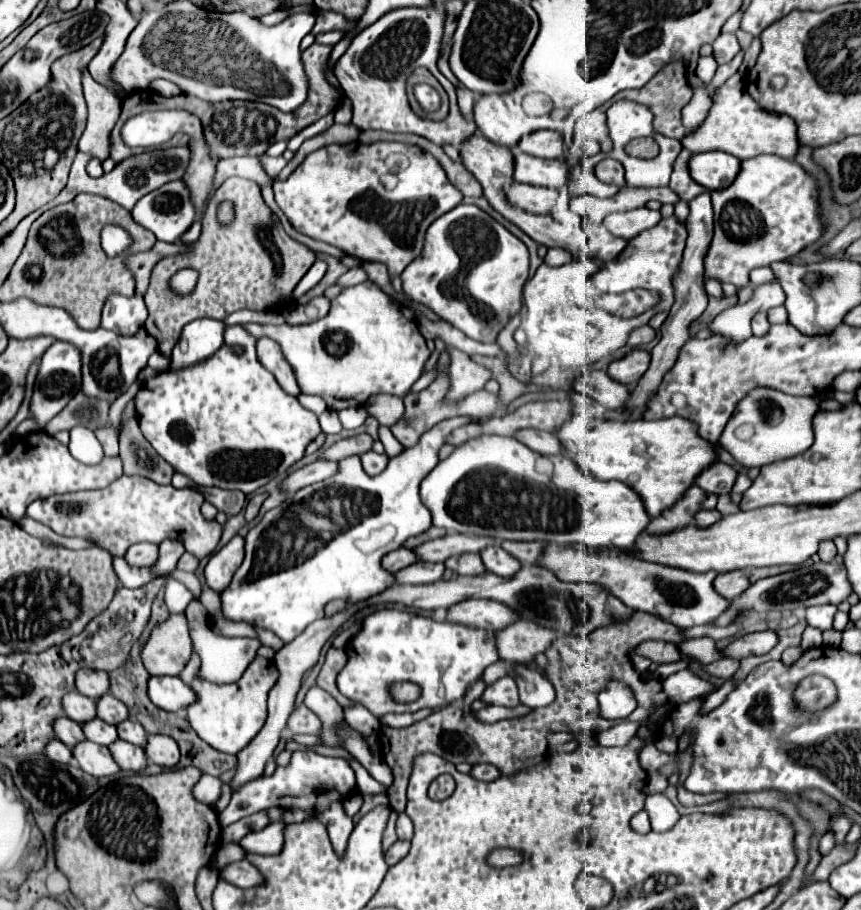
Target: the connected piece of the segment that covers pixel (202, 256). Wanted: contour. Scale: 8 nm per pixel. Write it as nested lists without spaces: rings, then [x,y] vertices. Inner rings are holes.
[[[227,178],[215,190],[203,216],[199,240],[185,246],[185,254],[169,256],[155,264],[151,284],[145,294],[149,310],[145,330],[157,340],[159,352],[165,356],[171,356],[183,326],[197,318],[225,320],[241,308],[279,310],[281,296],[289,296],[315,262],[315,254],[307,246],[285,234],[277,216],[263,202],[259,186],[255,182],[241,182],[241,178]],[[223,200],[231,200],[235,204],[235,220],[229,228],[219,228],[215,220],[217,204]],[[181,268],[195,268],[199,272],[199,282],[191,296],[177,296],[169,290],[169,278]]]

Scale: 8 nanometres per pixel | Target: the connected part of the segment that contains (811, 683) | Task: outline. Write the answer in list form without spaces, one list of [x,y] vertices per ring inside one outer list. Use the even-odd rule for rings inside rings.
[[[811,674],[797,684],[793,698],[795,698],[795,704],[799,710],[817,712],[821,708],[831,706],[837,700],[837,690],[829,678]]]

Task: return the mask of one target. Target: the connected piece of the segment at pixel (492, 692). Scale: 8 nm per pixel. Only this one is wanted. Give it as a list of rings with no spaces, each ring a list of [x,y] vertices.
[[[511,676],[499,678],[497,682],[489,684],[481,696],[487,704],[499,704],[507,708],[519,706],[519,696],[517,696],[517,684]]]

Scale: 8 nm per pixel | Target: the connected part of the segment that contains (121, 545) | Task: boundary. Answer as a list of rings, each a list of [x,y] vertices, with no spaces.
[[[123,474],[117,482],[111,482],[101,490],[55,494],[35,500],[27,508],[27,516],[49,526],[59,536],[85,538],[113,556],[123,556],[125,550],[137,542],[159,544],[165,538],[177,538],[189,554],[203,560],[215,550],[221,538],[221,526],[215,520],[209,522],[203,518],[199,510],[201,504],[203,496],[193,488],[177,490],[173,486],[155,484],[149,478]]]

